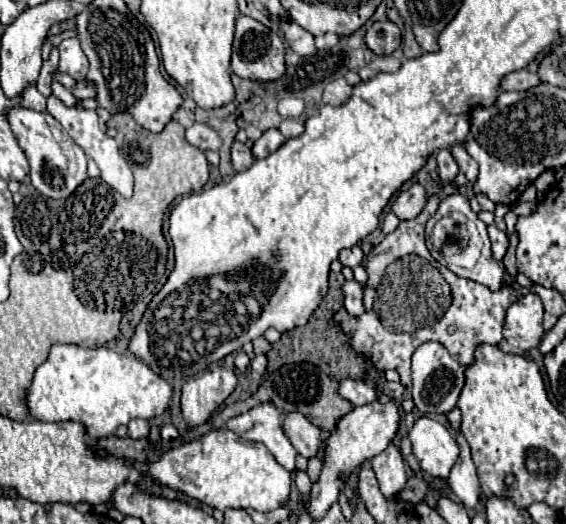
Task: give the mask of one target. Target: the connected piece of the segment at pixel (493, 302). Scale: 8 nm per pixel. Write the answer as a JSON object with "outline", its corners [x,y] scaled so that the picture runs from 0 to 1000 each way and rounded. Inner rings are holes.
{"outline":[[[760,374],[749,401],[731,420],[708,422],[696,443],[689,443],[671,466],[657,473],[647,492],[650,538],[643,546],[643,599],[618,603],[611,588],[601,588],[590,599],[590,611],[615,641],[615,660],[636,676],[654,676],[654,695],[664,706],[700,706],[717,740],[728,737],[724,679],[742,656],[774,649],[816,698],[827,698],[834,695],[834,672],[841,656],[880,656],[887,649],[894,592],[915,569],[915,557],[894,538],[883,546],[883,553],[873,557],[855,542],[806,527],[760,489],[749,462],[749,431],[774,401],[774,389],[777,378]],[[714,588],[724,588],[717,618],[710,615]],[[795,618],[802,618],[802,634],[792,634]]]}

